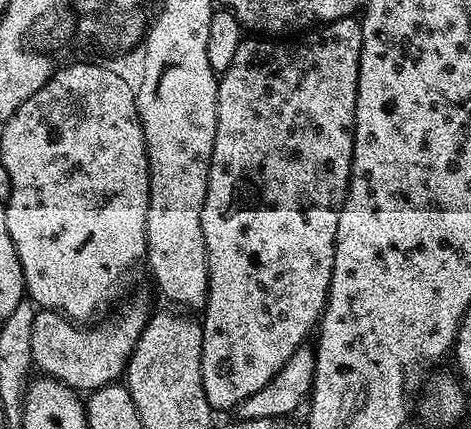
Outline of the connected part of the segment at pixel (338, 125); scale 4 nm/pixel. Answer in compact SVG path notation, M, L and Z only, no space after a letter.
M357 17L341 18L335 22L327 22L319 25L317 29L307 38L302 38L299 42L294 40L271 40L266 36L246 36L243 37L240 48L236 48L236 56L232 64L222 73L218 80L218 123L216 124L216 144L212 148L212 160L210 161L210 171L208 172L208 192L204 200L204 212L202 213L202 227L204 228L204 244L206 245L206 255L208 256L208 276L210 277L210 290L206 293L206 304L204 313L200 318L202 328L202 383L204 384L204 396L208 400L211 411L218 410L233 411L242 402L248 400L256 392L264 388L288 364L290 358L298 350L303 349L306 337L315 333L319 325L323 310L326 309L326 297L330 295L330 281L334 271L334 241L338 238L338 225L340 224L340 212L346 204L346 193L350 187L350 169L352 168L352 156L354 155L354 109L356 108L356 96L358 95L358 61L362 55L362 24Z

